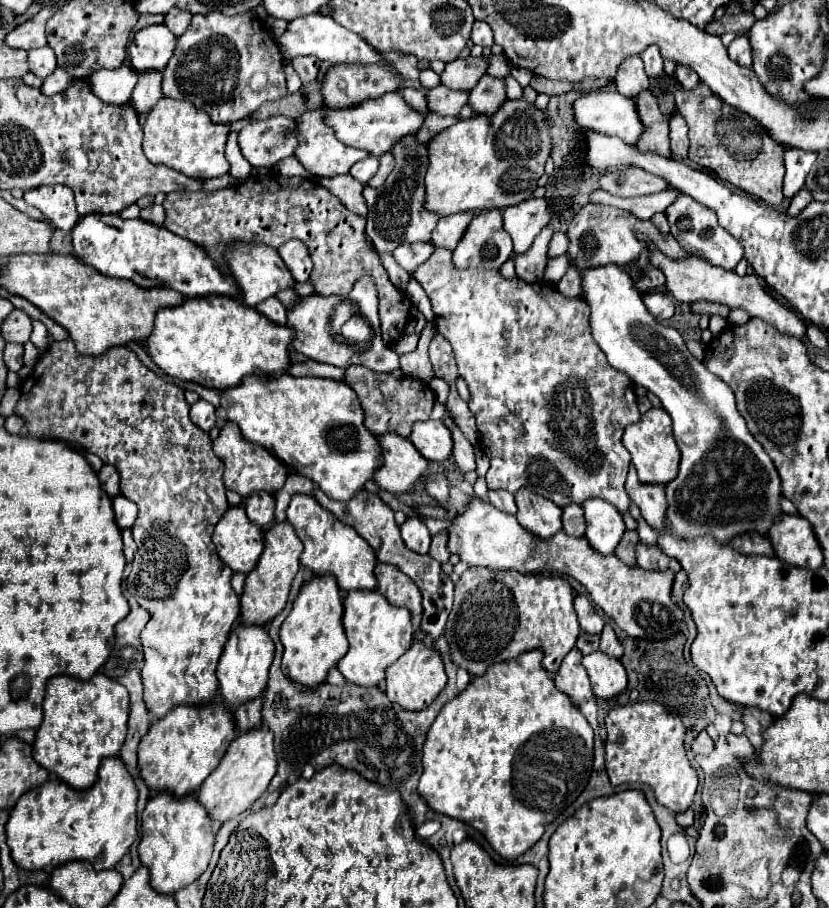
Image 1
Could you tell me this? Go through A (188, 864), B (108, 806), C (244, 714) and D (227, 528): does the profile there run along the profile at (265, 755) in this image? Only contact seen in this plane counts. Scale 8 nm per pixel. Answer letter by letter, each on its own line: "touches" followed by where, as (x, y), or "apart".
A: touches (205, 808)
B: apart
C: touches (251, 728)
D: apart

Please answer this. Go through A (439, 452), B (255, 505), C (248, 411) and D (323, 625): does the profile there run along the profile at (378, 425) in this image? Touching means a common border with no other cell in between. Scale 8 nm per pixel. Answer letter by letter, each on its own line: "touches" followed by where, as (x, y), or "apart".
A: touches (415, 423)
B: apart
C: touches (361, 408)
D: apart

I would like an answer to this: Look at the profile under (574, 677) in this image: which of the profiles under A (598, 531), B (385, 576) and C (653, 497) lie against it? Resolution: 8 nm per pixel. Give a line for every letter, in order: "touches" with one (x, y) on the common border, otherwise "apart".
A: apart
B: apart
C: apart

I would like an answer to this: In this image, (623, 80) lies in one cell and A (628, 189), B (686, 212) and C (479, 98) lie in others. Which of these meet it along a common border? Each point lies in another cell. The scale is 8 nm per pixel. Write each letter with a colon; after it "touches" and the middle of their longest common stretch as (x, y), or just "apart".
A: apart
B: apart
C: apart

